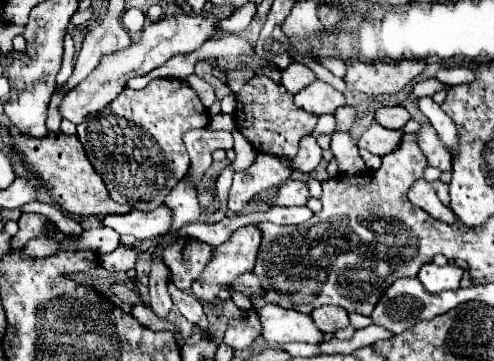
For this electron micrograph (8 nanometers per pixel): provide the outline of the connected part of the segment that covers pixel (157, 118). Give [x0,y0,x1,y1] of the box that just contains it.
[78,78,208,212]

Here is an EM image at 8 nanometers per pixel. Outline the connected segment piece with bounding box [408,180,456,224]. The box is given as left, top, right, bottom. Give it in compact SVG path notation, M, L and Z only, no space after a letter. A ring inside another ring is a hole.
M418 180L418 182L410 188L408 198L410 198L410 202L412 202L414 206L426 210L430 216L434 216L434 218L438 218L438 220L442 220L442 222L446 222L446 224L452 224L452 222L456 220L454 212L438 200L432 184L426 182L426 180Z

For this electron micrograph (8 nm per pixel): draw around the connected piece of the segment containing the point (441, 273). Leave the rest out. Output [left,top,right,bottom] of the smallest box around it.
[418,264,464,294]

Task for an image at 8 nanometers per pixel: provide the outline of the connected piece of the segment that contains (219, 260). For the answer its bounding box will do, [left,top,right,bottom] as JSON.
[192,224,262,302]

